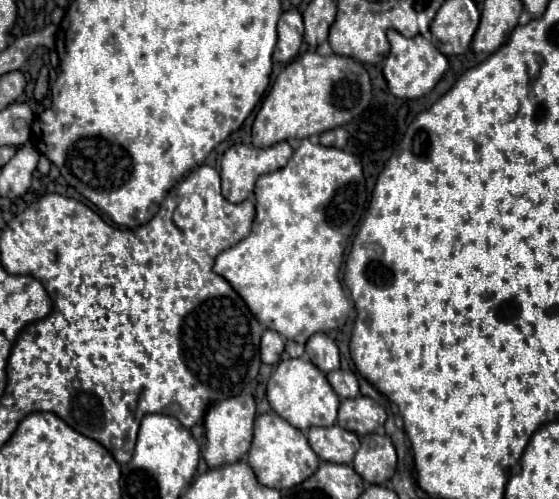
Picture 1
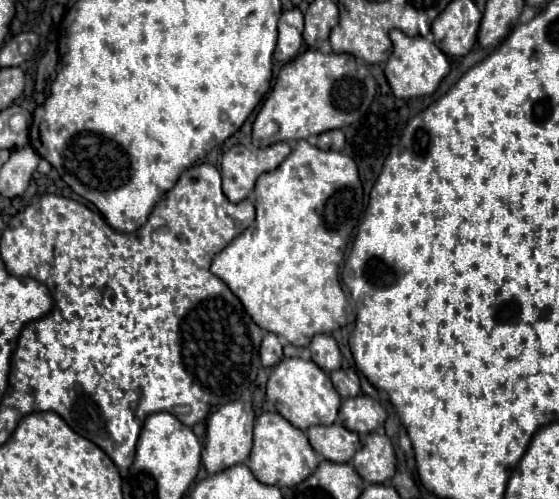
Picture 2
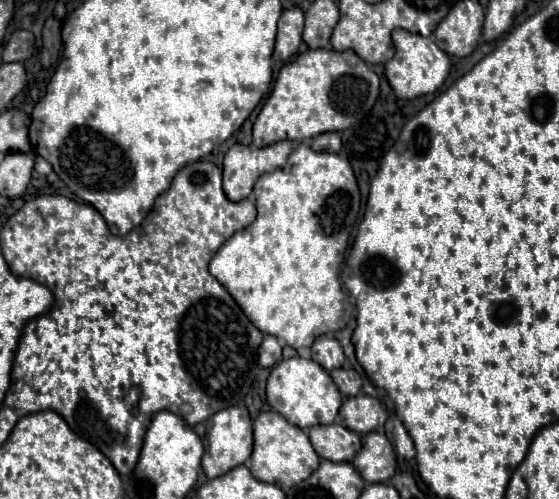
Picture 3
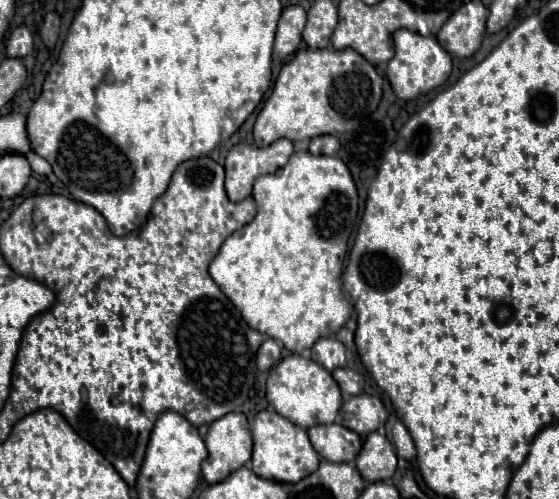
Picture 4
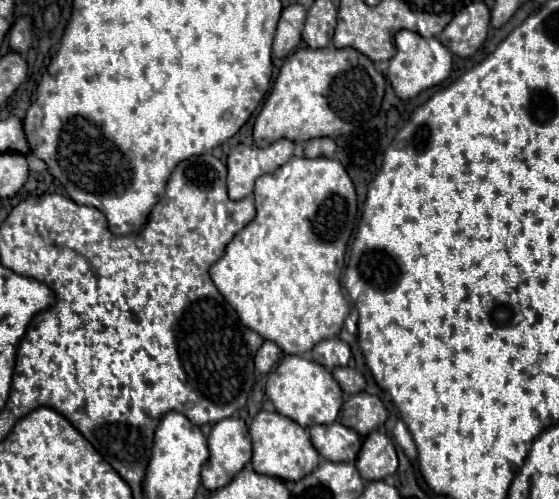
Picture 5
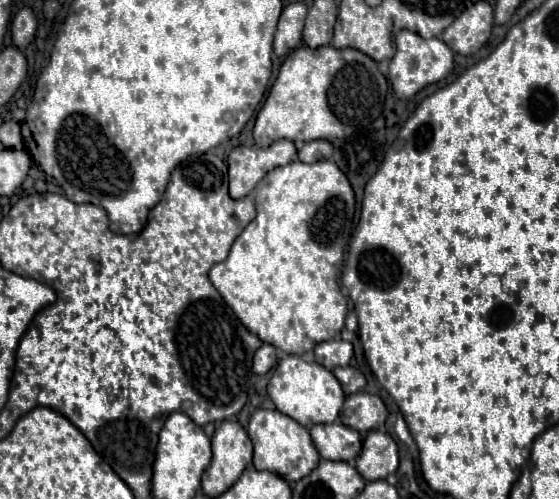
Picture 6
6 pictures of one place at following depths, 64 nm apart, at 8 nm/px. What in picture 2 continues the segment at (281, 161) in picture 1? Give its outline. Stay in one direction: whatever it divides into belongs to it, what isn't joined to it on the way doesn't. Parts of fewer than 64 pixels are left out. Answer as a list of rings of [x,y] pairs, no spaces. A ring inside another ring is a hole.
[[[276,142],[276,144],[268,146],[268,148],[256,148],[256,150],[246,148],[246,146],[242,146],[242,144],[232,146],[232,148],[224,154],[224,158],[222,158],[222,190],[224,190],[226,198],[232,200],[232,202],[242,202],[242,200],[252,192],[258,176],[264,174],[264,172],[276,170],[276,168],[284,162],[284,158],[286,158],[288,154],[290,154],[288,142]]]

